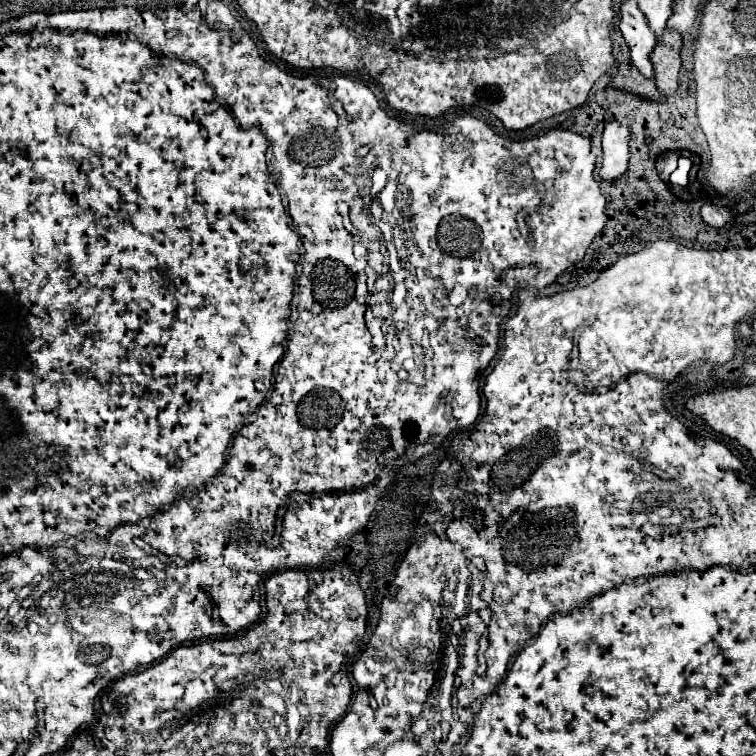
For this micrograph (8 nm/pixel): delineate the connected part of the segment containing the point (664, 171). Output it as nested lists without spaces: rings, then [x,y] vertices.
[[[667,151],[661,157],[657,157],[657,173],[665,183],[669,181],[669,175],[677,169],[677,159],[680,153],[680,151]]]

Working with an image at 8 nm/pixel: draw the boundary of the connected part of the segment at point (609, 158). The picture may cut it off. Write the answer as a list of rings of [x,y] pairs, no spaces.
[[[611,121],[603,131],[603,165],[599,175],[607,181],[621,177],[629,161],[629,129],[619,121]]]

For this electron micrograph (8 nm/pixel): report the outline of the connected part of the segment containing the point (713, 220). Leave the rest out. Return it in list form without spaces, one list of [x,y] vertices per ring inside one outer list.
[[[707,203],[701,207],[701,217],[711,227],[723,227],[725,223],[729,223],[733,219],[733,211],[727,207],[721,207],[721,205]]]

